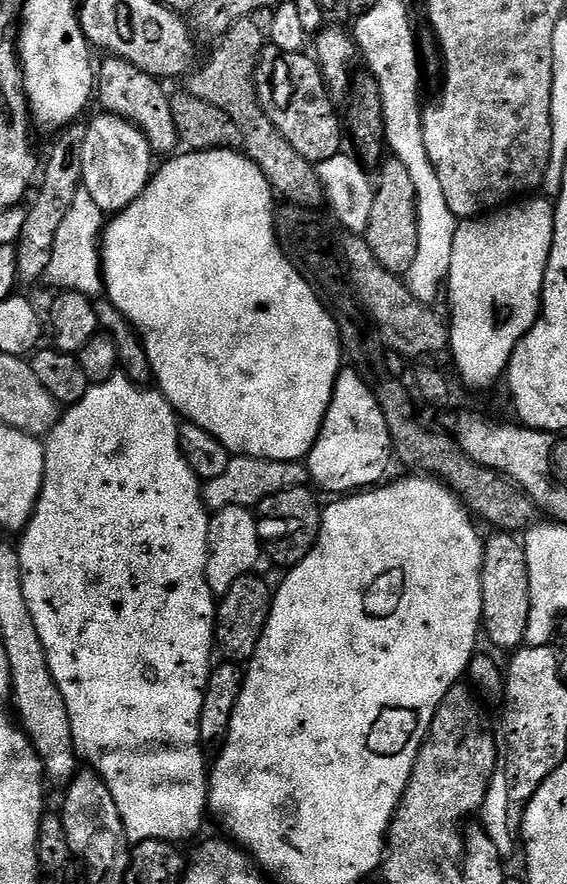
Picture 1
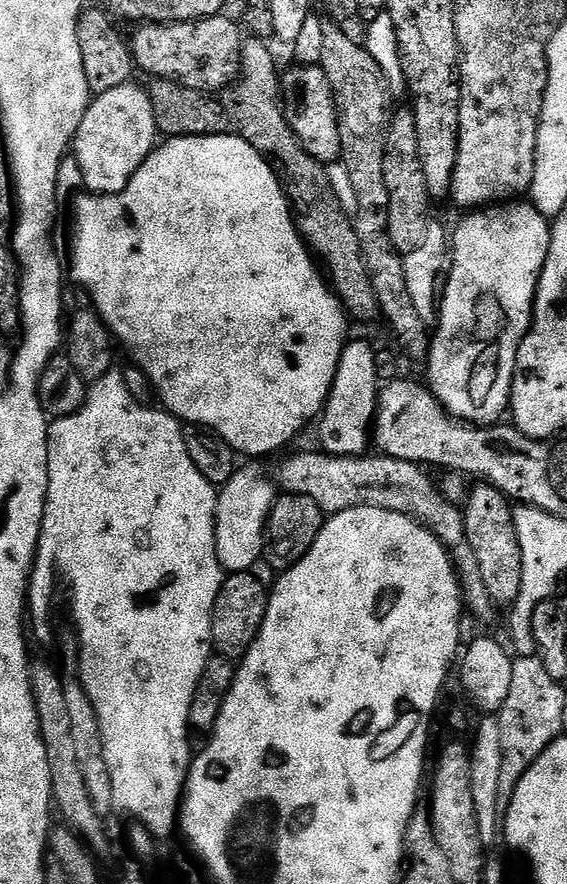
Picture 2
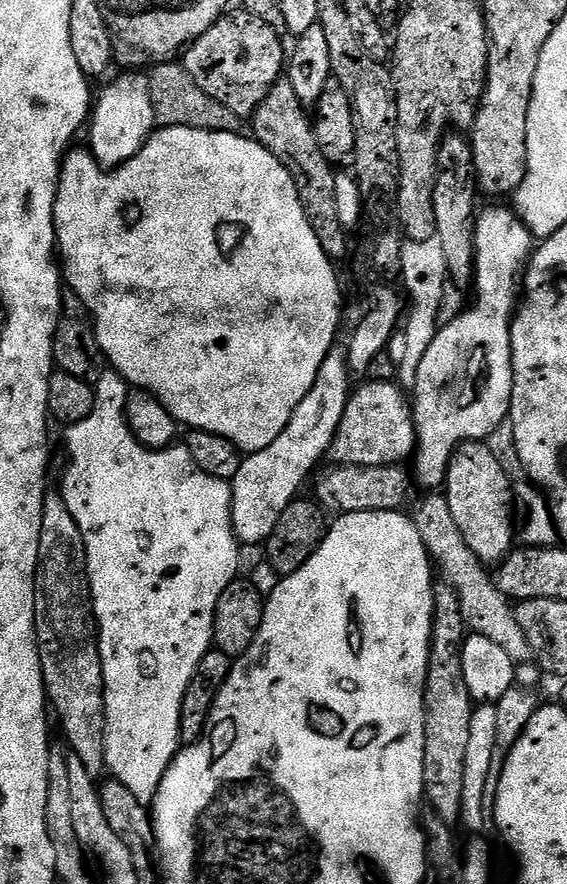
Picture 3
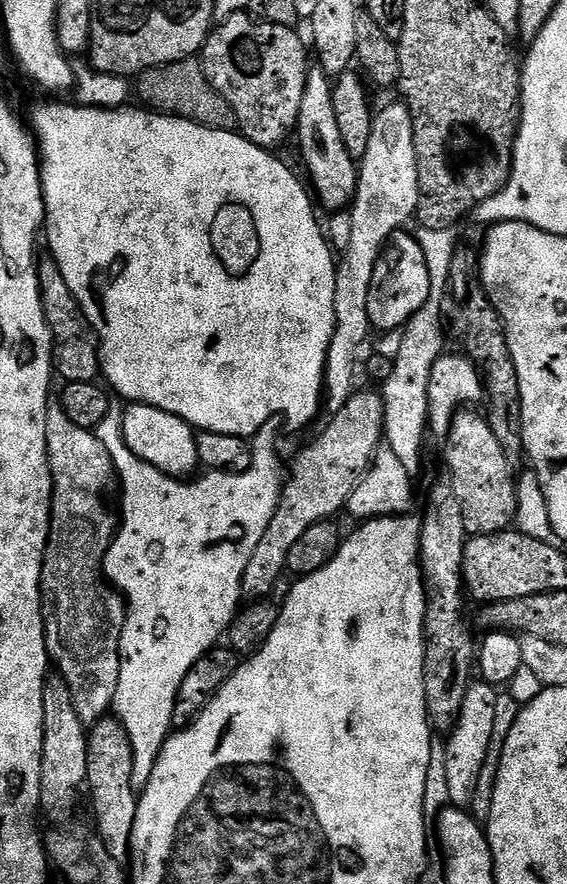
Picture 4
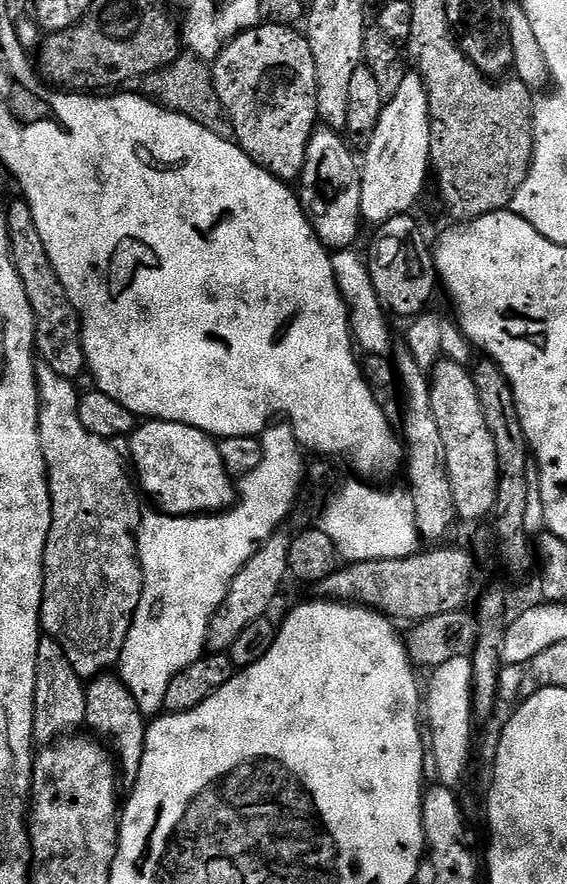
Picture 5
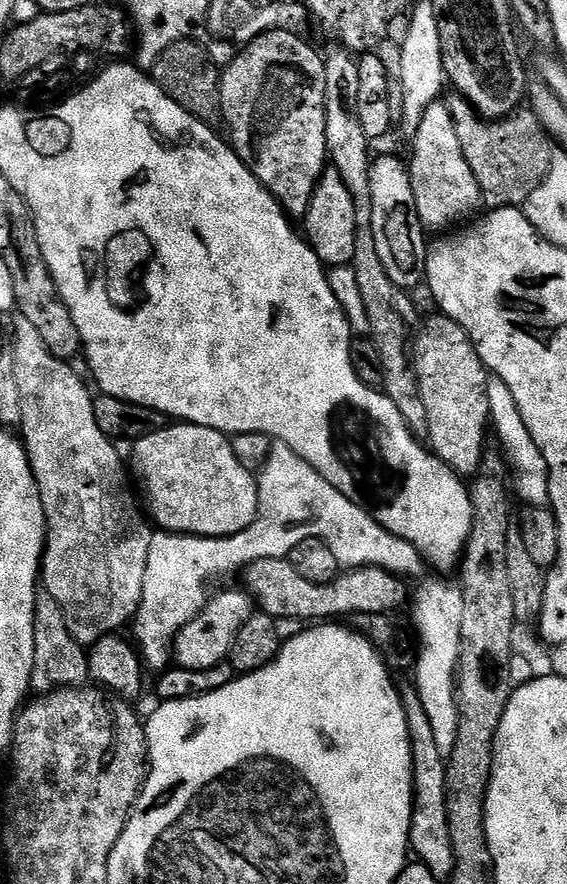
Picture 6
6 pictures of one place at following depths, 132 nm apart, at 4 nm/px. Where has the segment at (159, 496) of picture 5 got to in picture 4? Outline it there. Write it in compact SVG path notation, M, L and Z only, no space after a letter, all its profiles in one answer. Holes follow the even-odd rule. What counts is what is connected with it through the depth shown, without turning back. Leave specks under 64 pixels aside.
M129 403L125 408L128 409L123 409L120 417L120 434L134 455L142 458L142 462L162 470L167 476L188 478L197 471L195 468L198 468L200 459L196 445L197 433L192 425L154 406Z

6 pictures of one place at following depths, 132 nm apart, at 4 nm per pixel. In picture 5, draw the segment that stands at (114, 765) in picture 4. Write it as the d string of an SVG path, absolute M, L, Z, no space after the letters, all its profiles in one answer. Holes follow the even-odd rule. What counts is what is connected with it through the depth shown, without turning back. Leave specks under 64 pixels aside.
M105 674L87 681L84 724L92 727L91 731L97 737L110 742L118 757L118 772L123 783L125 780L125 785L135 784L138 770L142 766L142 754L146 746L149 721L146 719L145 713L140 711L138 702L134 702L134 694L130 694L130 690L124 685L124 681L120 679L119 675Z

